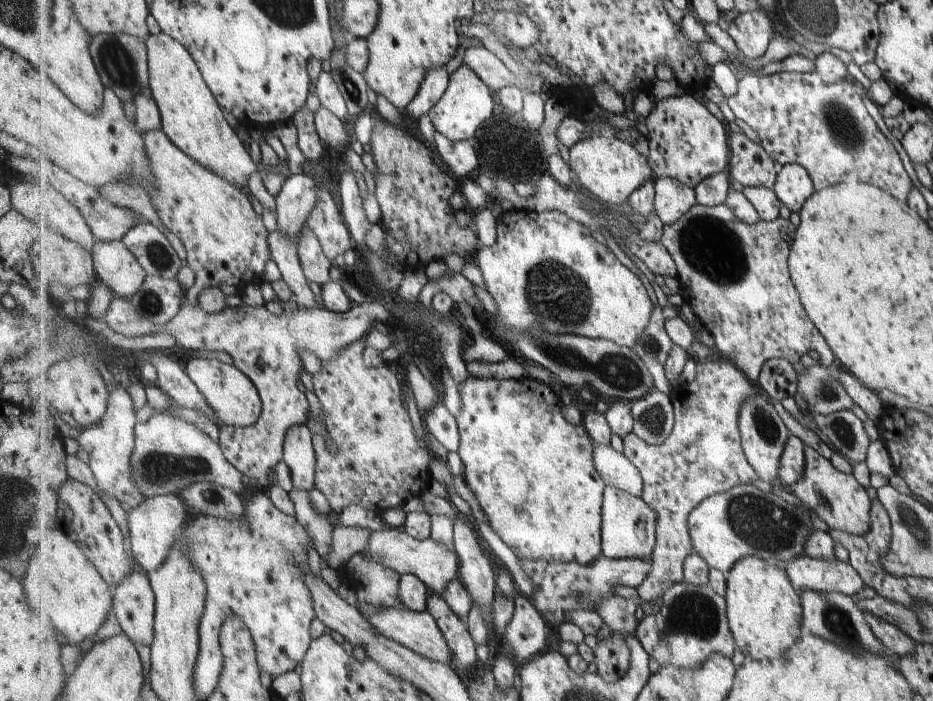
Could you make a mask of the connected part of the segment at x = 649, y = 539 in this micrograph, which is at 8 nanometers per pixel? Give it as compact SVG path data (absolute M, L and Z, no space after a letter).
M607 485L603 504L602 555L607 558L649 558L656 548L657 512L643 498Z

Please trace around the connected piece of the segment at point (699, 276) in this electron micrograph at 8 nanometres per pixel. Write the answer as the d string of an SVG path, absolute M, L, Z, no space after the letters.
M696 205L676 224L663 226L663 238L659 242L669 250L677 266L677 280L684 303L689 302L705 330L712 334L718 350L727 356L753 383L759 384L761 370L773 358L785 358L791 364L799 363L803 354L814 350L820 355L821 364L833 366L836 354L829 347L817 326L807 316L801 298L795 290L789 272L791 241L784 234L791 220L777 218L775 221L760 220L755 225L737 218L728 205Z

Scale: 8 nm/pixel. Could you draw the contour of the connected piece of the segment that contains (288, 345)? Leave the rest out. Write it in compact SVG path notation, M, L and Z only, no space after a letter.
M118 297L111 302L111 307L107 310L103 321L112 331L135 338L141 338L141 336L147 336L147 334L155 334L156 332L170 332L175 336L176 348L182 348L183 350L219 350L228 353L234 362L234 365L239 368L242 372L245 372L251 381L257 386L257 390L260 394L262 401L262 414L257 424L253 427L246 428L233 428L231 425L223 426L220 429L220 443L221 449L224 450L225 456L232 462L243 475L249 477L251 482L258 486L271 487L271 472L274 473L274 468L284 460L284 446L285 440L287 440L287 432L291 426L297 426L297 424L308 424L310 418L310 408L306 394L299 390L297 381L299 374L305 372L303 362L300 356L300 350L307 350L311 354L315 355L322 362L329 362L333 360L335 356L341 356L345 352L347 346L351 346L357 340L364 339L364 337L372 329L371 326L375 322L387 324L388 326L391 320L401 320L405 326L415 330L417 333L426 333L430 335L433 340L438 341L440 350L444 362L447 365L449 371L457 384L457 388L461 390L461 386L465 386L469 378L469 372L467 372L466 362L462 357L461 344L463 344L463 327L459 326L455 322L455 318L450 317L449 314L441 315L433 309L425 309L425 307L417 302L414 305L397 301L397 305L393 310L389 310L387 306L379 304L379 302L363 303L362 305L353 304L352 308L345 313L335 313L329 311L326 308L297 308L295 312L289 312L284 310L279 316L271 314L267 308L264 307L251 307L249 305L241 304L236 308L225 308L223 312L219 314L206 313L200 306L191 306L185 302L181 312L177 314L175 320L167 322L163 328L157 326L157 324L147 323L144 318L140 318L137 314L136 309L132 306L132 302L129 298Z

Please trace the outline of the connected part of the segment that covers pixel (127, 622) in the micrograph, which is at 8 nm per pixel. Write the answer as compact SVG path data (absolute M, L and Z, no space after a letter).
M136 567L121 585L114 589L115 617L122 632L133 642L151 647L155 639L156 594L147 573Z

